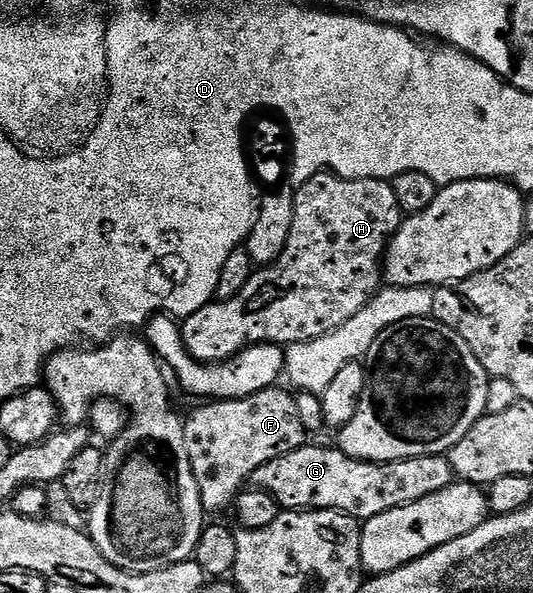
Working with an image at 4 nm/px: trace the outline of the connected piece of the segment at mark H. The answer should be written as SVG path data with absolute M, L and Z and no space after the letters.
M322 173L311 177L306 183L300 184L296 188L293 204L295 205L295 221L291 221L291 229L287 237L287 245L281 249L281 255L274 263L266 263L260 269L254 270L253 276L239 289L239 293L230 299L217 299L207 304L203 309L195 313L184 316L180 324L181 340L185 342L185 347L189 355L195 357L200 363L224 363L227 359L233 359L243 349L252 347L255 343L276 343L278 345L288 345L290 343L302 343L311 341L315 337L323 337L343 321L351 321L359 309L363 309L372 299L377 296L378 291L383 286L383 264L385 262L385 251L389 248L389 243L393 235L401 228L403 218L399 209L399 201L395 197L395 189L392 182L387 179L344 179L332 173Z

